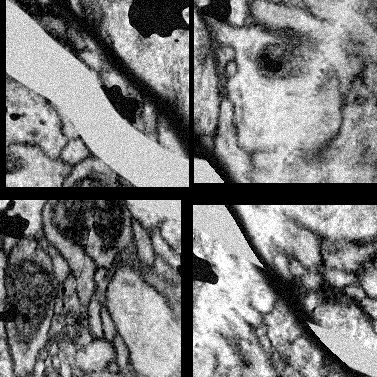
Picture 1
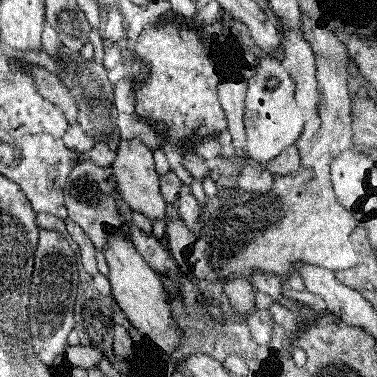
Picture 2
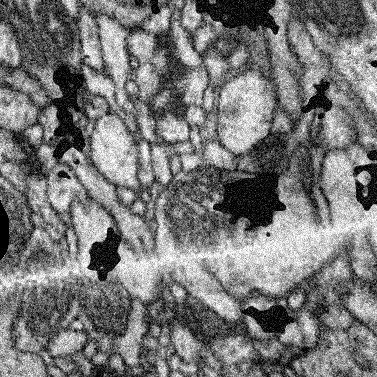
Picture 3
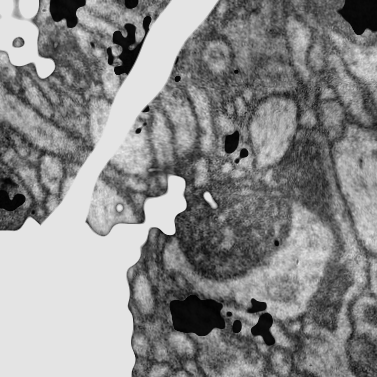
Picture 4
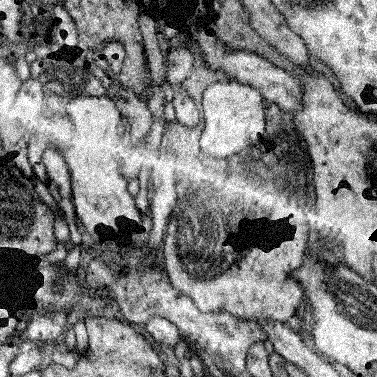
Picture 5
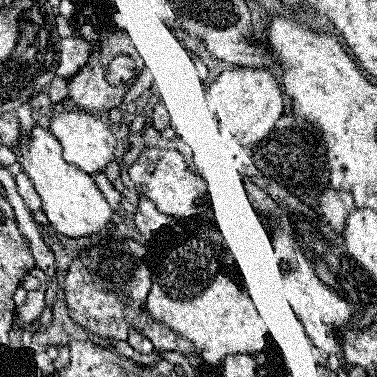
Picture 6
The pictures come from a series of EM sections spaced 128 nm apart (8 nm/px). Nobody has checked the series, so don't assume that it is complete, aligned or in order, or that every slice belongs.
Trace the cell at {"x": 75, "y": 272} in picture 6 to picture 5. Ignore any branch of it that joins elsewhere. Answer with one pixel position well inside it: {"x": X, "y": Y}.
{"x": 144, "y": 292}

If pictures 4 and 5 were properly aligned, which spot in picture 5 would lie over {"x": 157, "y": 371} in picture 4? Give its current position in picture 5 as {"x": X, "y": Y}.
{"x": 149, "y": 363}

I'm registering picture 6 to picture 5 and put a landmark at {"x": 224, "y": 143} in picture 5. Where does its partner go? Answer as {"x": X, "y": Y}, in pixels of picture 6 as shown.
{"x": 240, "y": 124}

